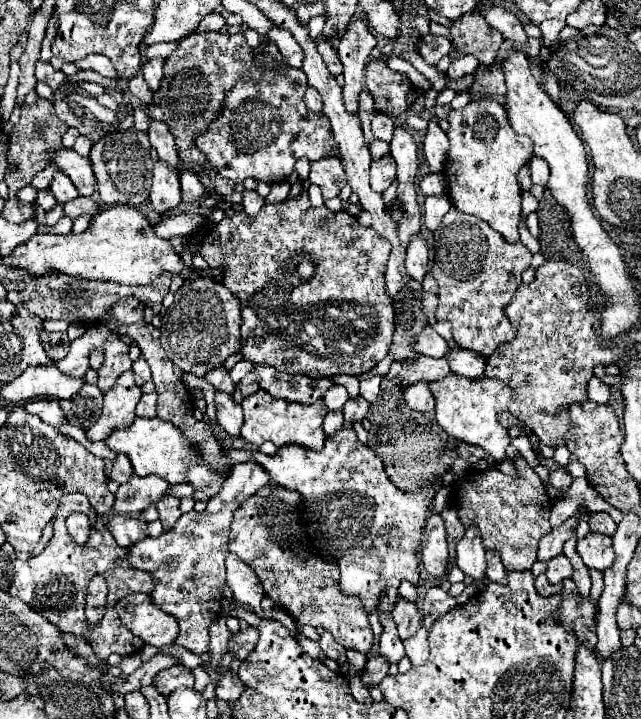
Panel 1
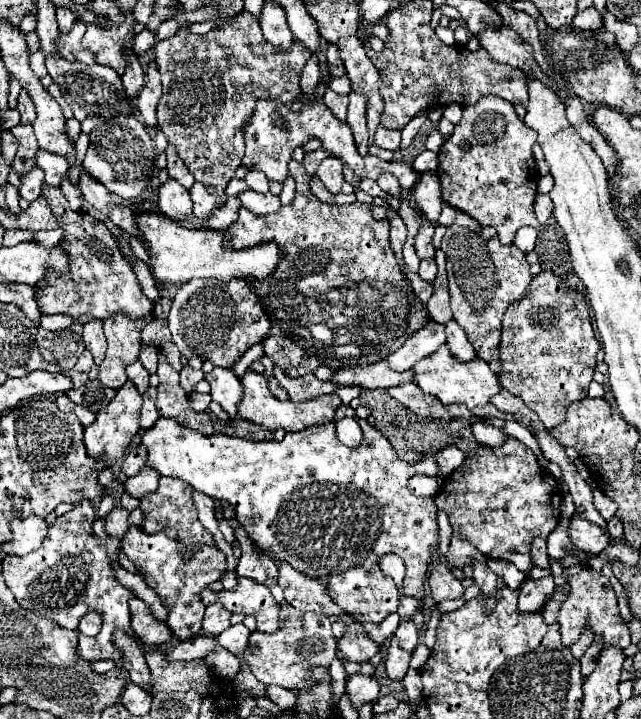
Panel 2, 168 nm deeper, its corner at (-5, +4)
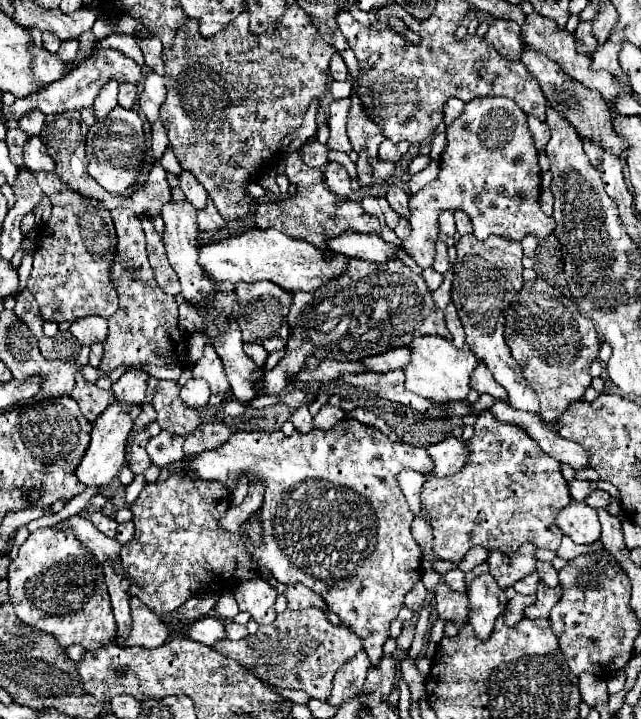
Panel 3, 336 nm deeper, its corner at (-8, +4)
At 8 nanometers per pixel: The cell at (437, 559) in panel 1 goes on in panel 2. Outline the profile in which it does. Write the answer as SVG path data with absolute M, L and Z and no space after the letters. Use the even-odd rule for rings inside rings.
M434 564L428 582L430 582L432 598L436 602L442 602L446 598L462 598L464 594L464 586L452 576L446 564Z

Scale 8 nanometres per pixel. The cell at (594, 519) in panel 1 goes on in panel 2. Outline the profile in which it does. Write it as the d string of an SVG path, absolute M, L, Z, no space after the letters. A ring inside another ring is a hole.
M594 488L594 506L606 520L610 520L616 514L616 502L598 488Z

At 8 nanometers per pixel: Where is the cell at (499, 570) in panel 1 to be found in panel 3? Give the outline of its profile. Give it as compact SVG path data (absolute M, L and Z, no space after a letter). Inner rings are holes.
M533 572L533 574L529 574L529 576L525 576L523 580L519 580L519 582L513 584L515 592L519 592L519 594L535 594L535 592L537 592L537 586L539 586L539 576L537 576L537 572Z

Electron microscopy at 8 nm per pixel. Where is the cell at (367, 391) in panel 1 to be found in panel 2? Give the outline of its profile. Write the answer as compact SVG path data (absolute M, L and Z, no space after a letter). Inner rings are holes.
M338 386L336 388L336 394L340 396L340 400L342 400L342 404L350 404L350 400L352 398L358 398L360 396L360 392L362 392L362 388L358 388L358 386Z

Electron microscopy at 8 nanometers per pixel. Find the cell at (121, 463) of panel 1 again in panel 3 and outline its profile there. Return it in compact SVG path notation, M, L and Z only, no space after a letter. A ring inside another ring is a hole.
M139 432L133 442L131 442L131 450L129 450L129 456L127 456L127 466L131 468L133 474L143 474L149 466L151 466L151 460L149 460L149 454L145 452L145 444L149 442L149 432Z

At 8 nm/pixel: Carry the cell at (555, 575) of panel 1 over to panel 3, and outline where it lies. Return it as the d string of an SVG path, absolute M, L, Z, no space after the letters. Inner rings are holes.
M537 562L537 574L543 582L547 582L549 588L555 588L559 584L559 572L553 568L551 562Z

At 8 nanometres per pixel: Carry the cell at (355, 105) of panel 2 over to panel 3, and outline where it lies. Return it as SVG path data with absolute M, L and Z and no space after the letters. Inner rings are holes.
M361 148L361 152L359 152L357 176L359 176L361 186L371 186L373 184L373 168L369 166L369 154L365 152L365 148Z

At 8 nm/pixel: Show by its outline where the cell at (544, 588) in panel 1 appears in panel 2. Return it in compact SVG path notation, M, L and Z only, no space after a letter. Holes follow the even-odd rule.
M546 576L542 580L528 578L524 582L524 586L520 588L518 610L520 612L540 612L544 602L550 598L550 592L554 592L552 576Z

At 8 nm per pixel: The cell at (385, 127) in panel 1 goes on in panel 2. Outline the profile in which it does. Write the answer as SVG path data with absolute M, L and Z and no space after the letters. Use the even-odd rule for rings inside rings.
M378 126L376 136L374 136L374 144L378 148L384 148L384 150L398 150L398 146L400 146L400 132Z

